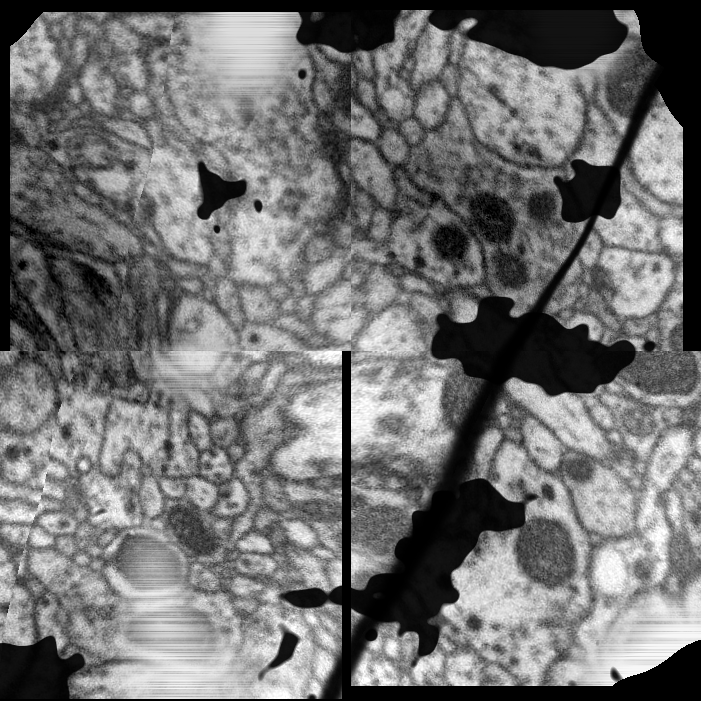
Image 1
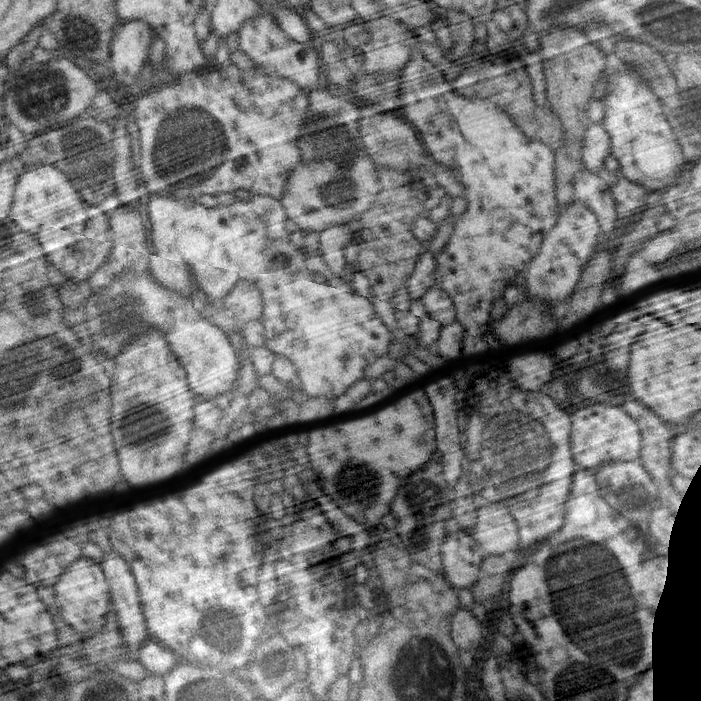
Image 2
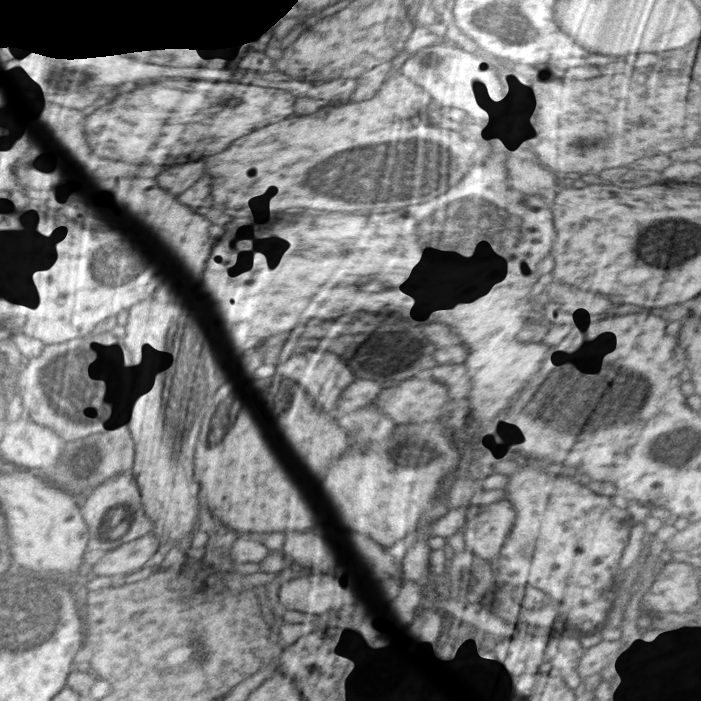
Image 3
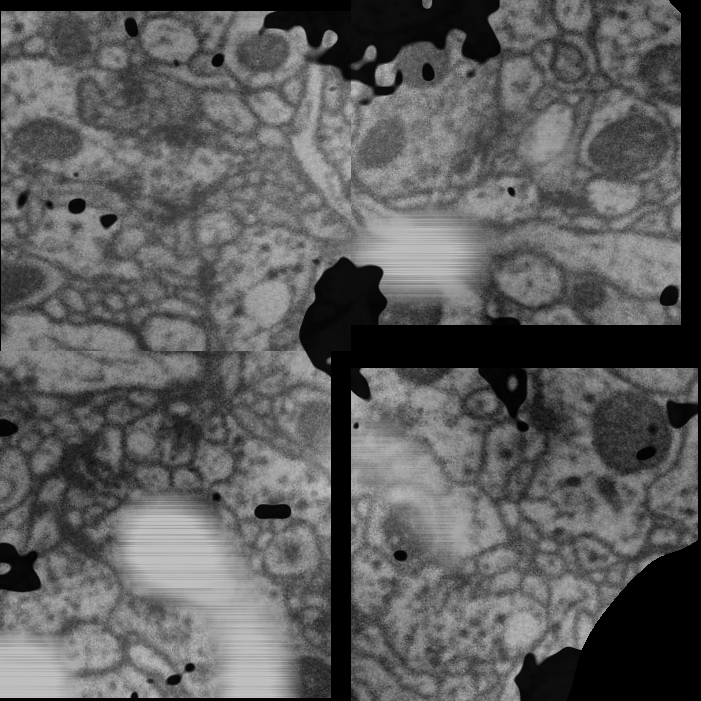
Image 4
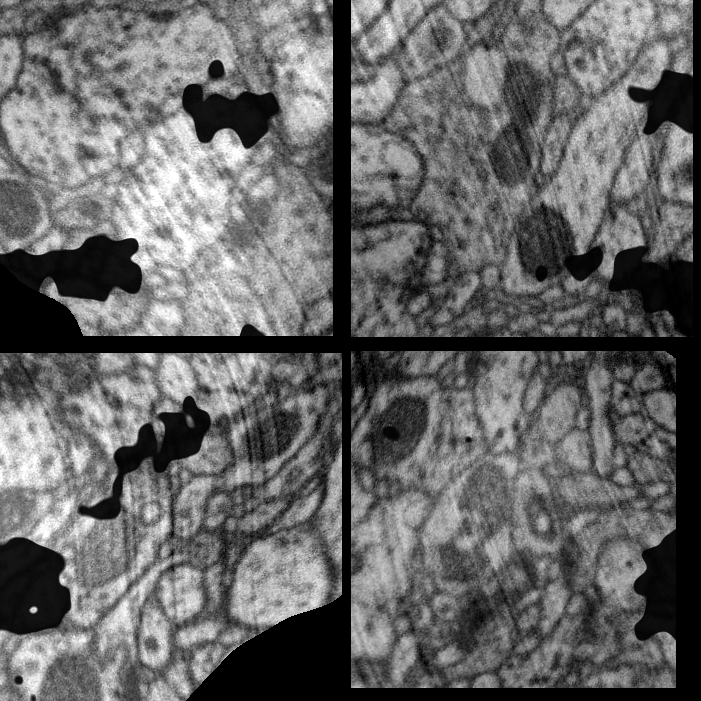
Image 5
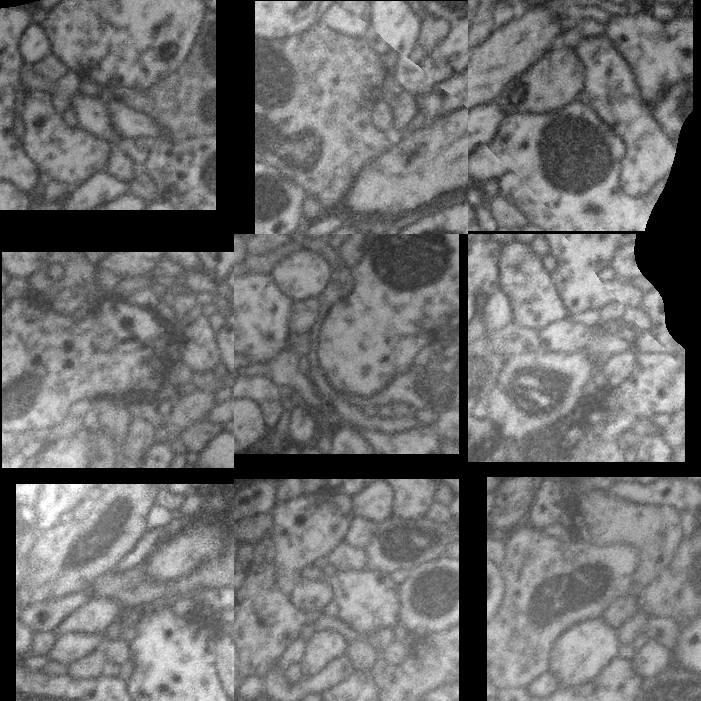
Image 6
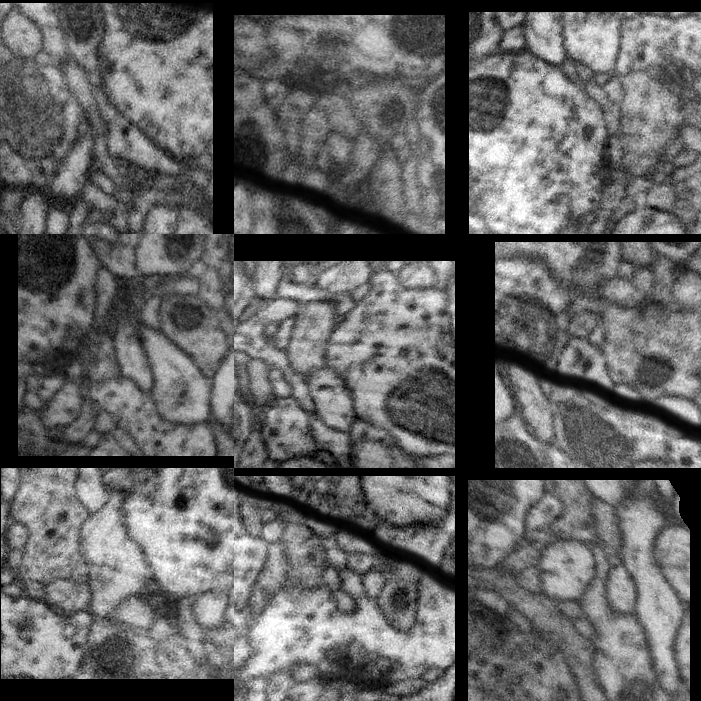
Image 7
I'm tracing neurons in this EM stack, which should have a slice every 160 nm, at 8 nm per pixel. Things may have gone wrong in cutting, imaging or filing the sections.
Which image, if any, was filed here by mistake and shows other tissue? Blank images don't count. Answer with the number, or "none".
3

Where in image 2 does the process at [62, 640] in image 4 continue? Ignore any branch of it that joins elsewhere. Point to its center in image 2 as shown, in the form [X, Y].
[603, 433]

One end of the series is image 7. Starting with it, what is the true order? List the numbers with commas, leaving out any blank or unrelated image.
7, 2, 5, 1, 6, 4

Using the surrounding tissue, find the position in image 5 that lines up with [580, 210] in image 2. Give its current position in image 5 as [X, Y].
[663, 661]

